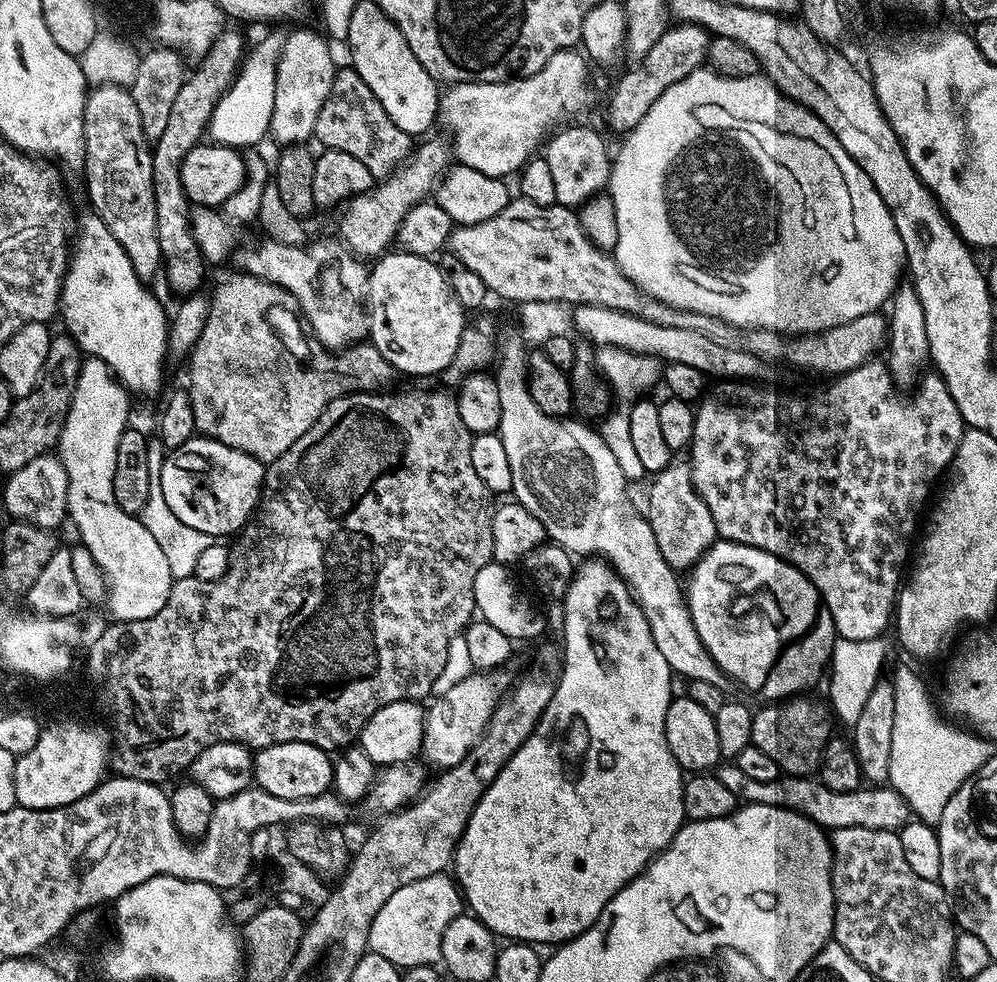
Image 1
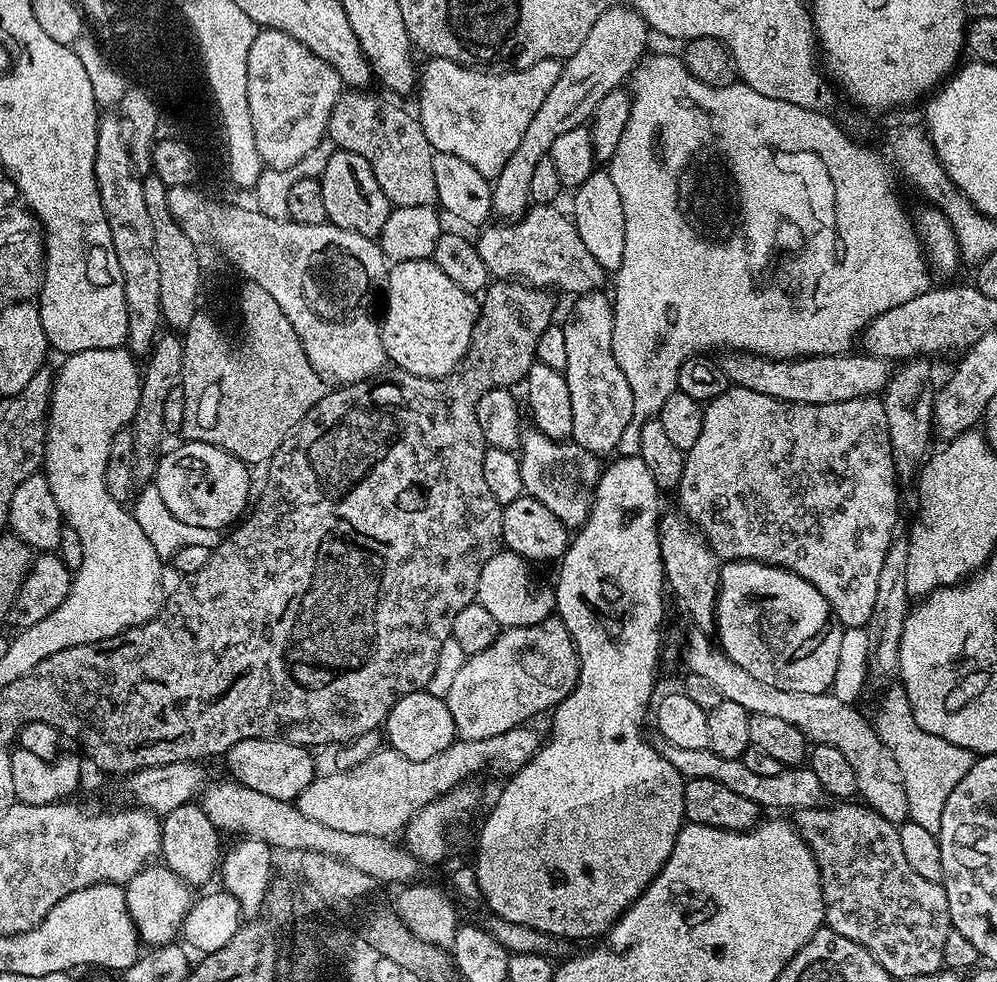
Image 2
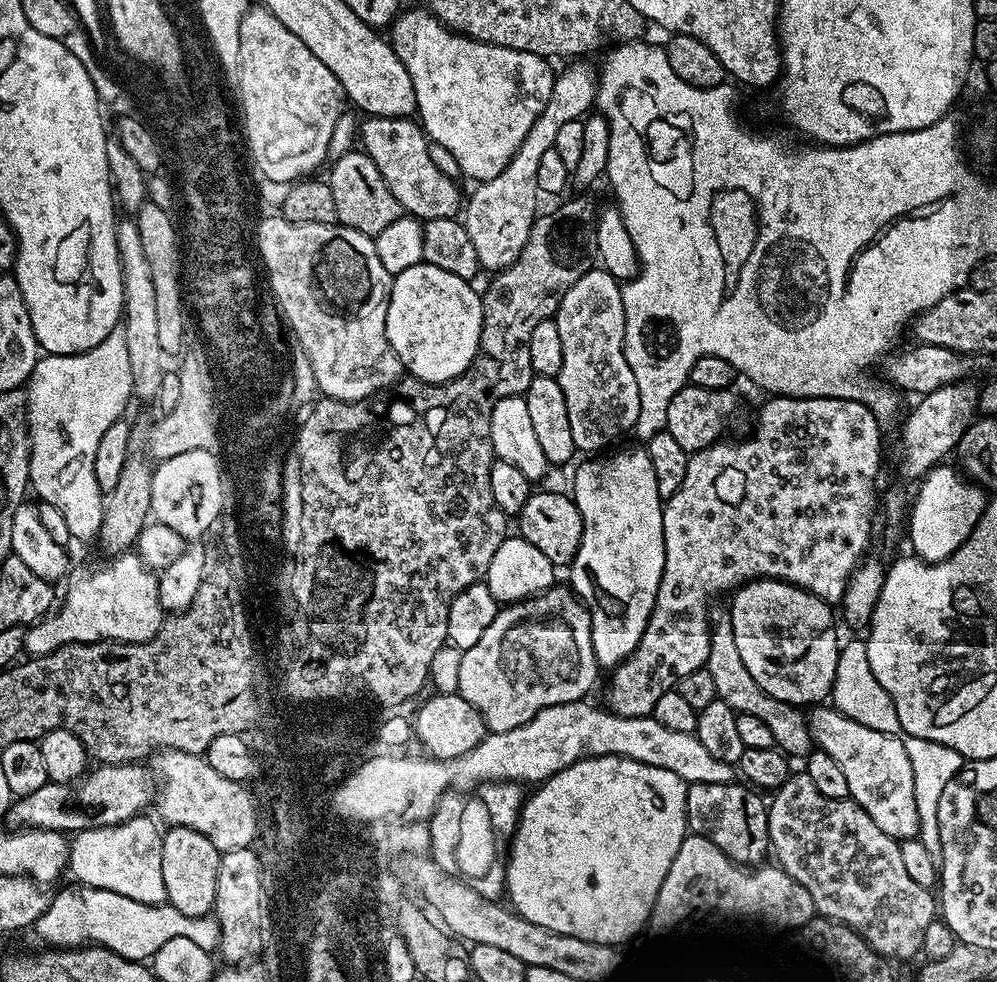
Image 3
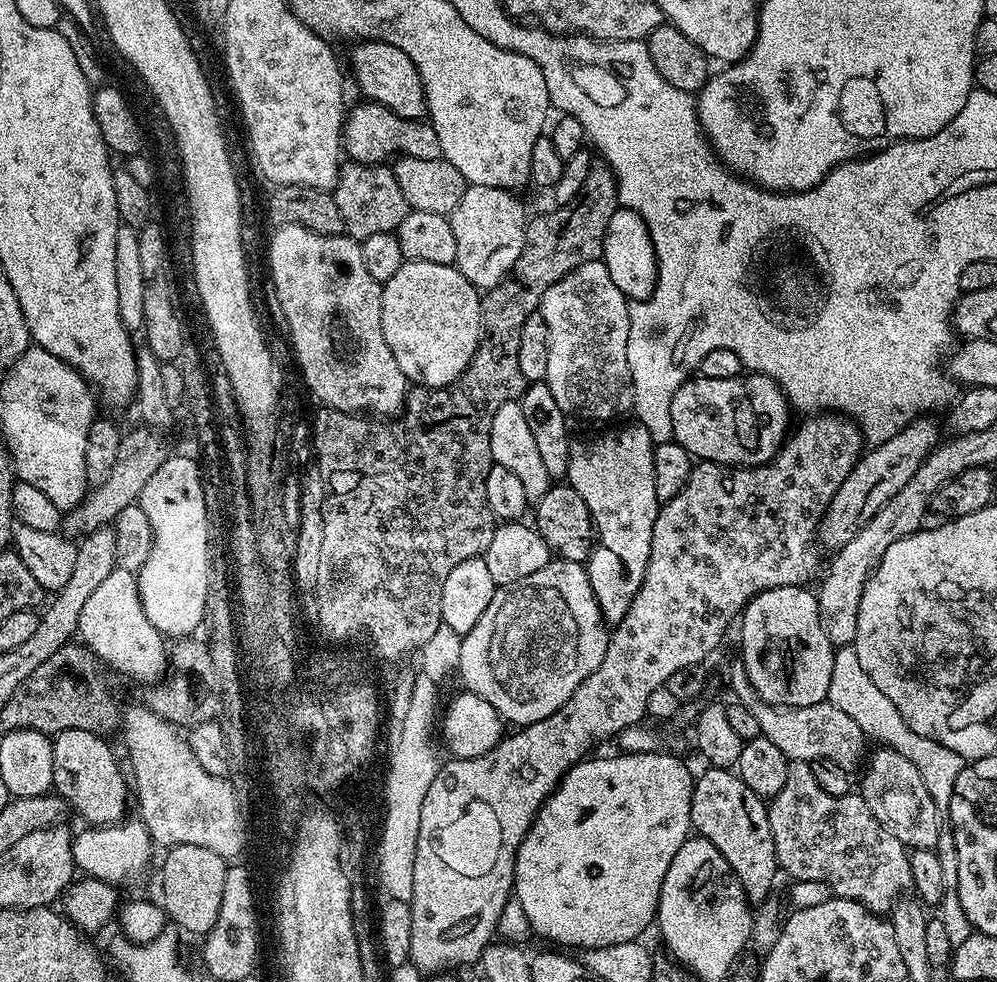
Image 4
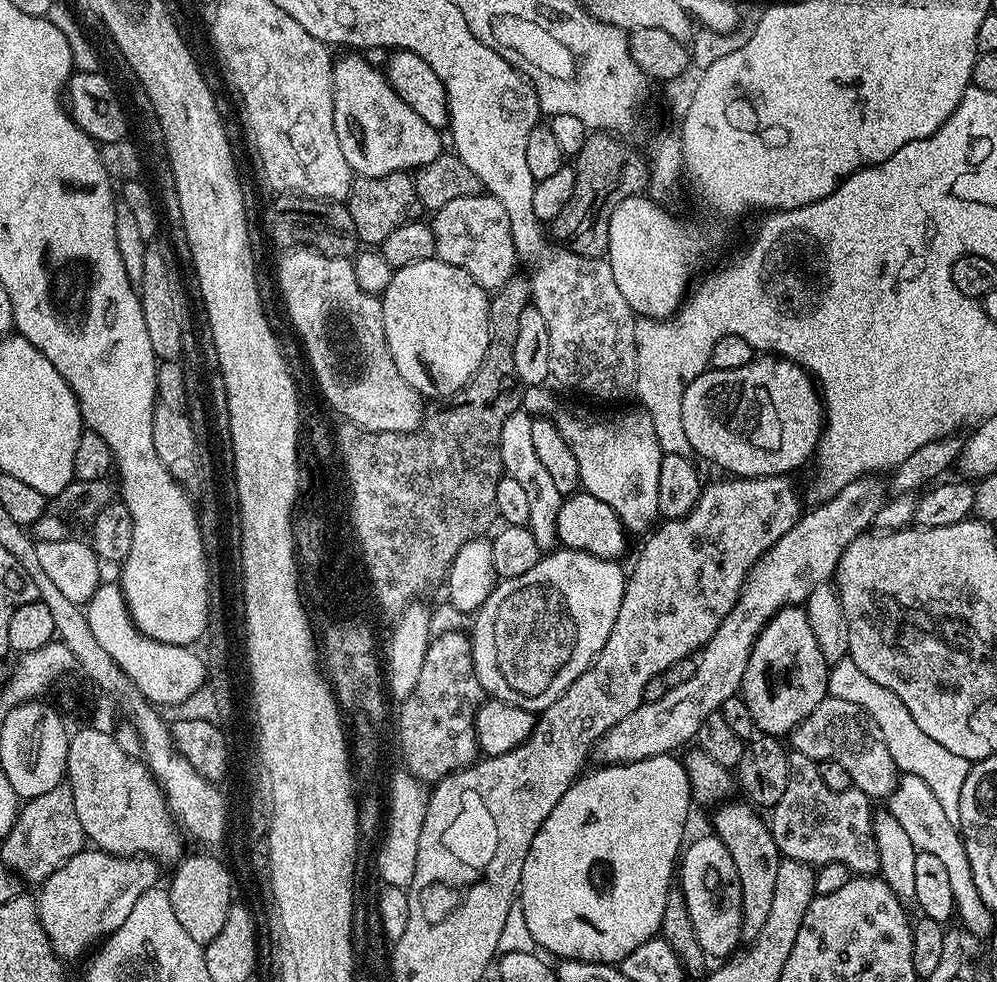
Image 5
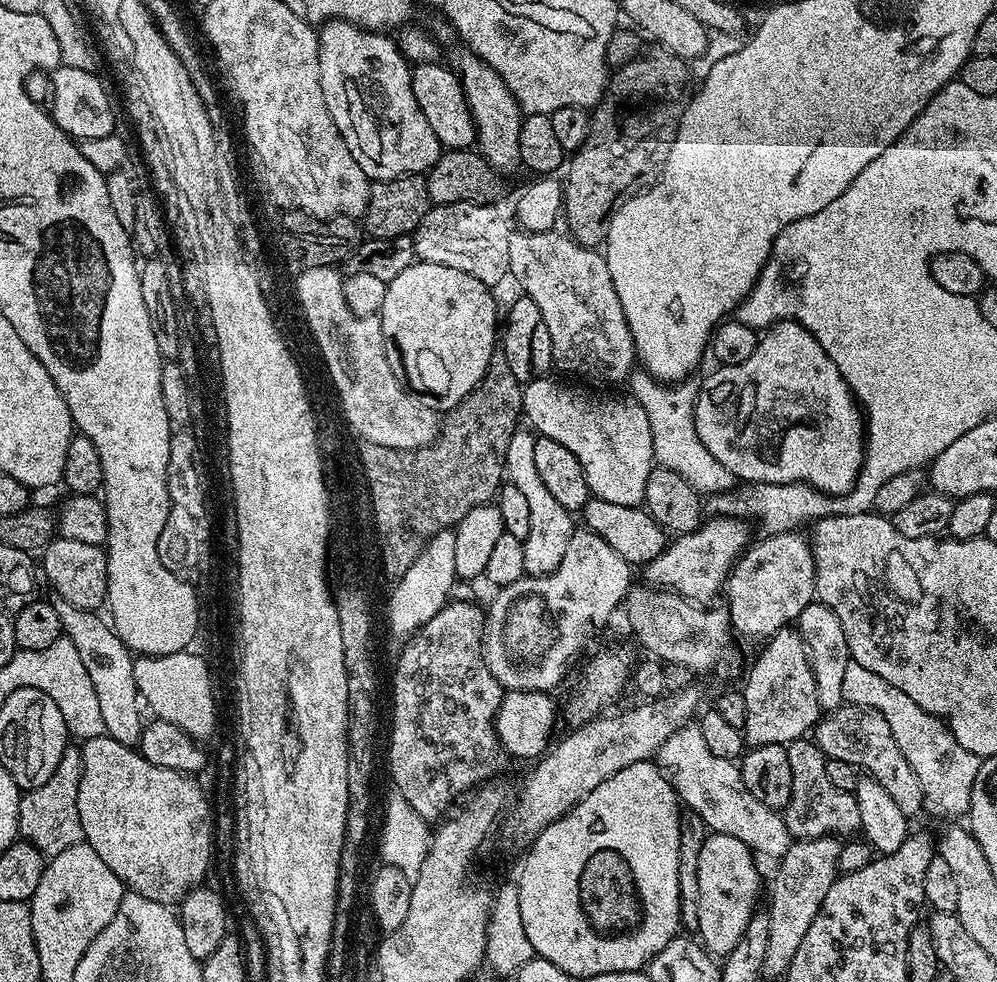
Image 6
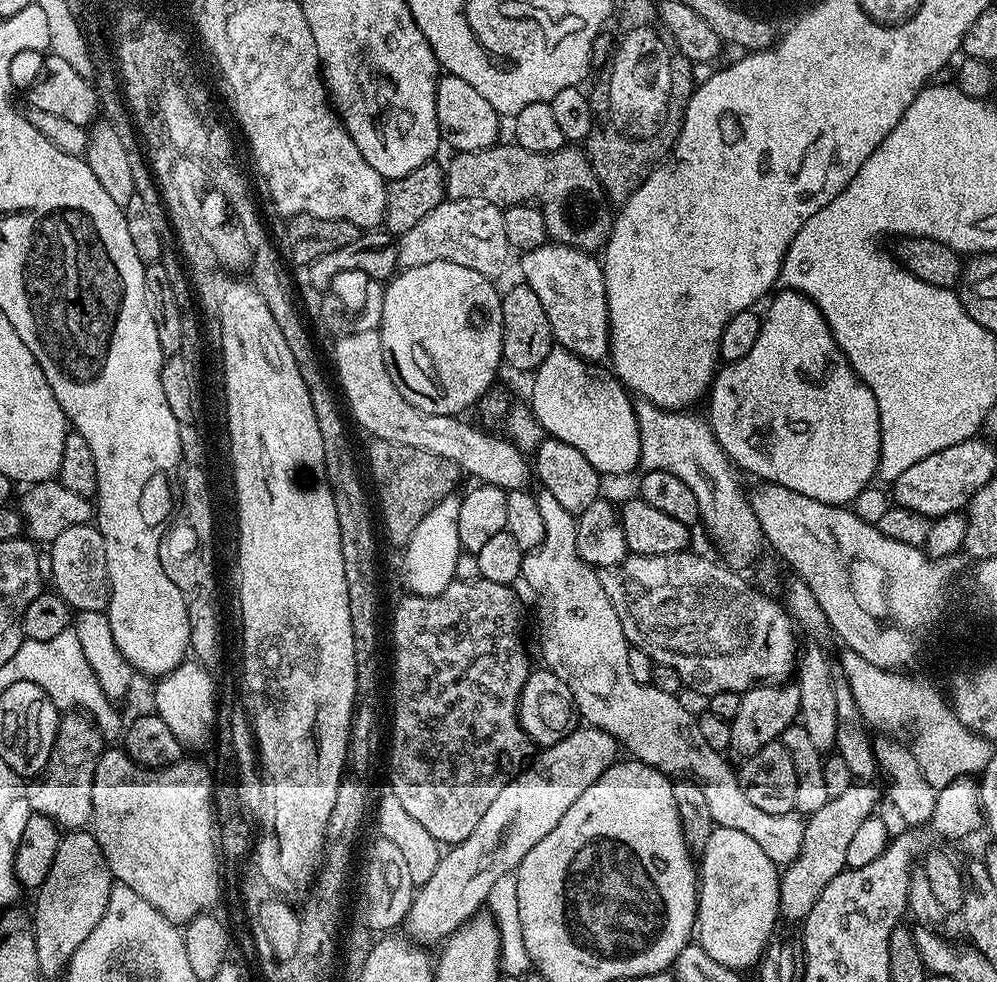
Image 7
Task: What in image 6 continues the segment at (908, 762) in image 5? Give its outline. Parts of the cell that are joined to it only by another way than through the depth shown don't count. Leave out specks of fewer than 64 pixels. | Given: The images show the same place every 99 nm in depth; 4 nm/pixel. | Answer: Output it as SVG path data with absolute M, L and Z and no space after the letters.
M866 666L846 668L842 681L842 694L845 701L855 704L858 700L872 700L872 708L886 718L890 726L890 734L894 734L894 742L898 742L898 750L906 754L906 762L910 762L910 770L918 774L918 782L924 791L924 799L929 805L941 808L948 816L963 817L970 806L970 794L974 790L974 778L978 778L981 757L970 754L954 738L954 734L944 721L922 710L918 702L913 702L902 690L894 690L886 678L878 678L878 674L870 674Z

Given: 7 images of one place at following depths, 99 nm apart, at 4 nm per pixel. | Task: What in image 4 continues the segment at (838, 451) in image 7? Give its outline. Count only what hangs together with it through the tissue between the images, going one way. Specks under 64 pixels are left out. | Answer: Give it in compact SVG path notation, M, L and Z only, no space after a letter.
M696 374L683 381L672 395L672 439L700 462L729 466L771 464L790 432L788 411L788 397L769 376L706 378Z

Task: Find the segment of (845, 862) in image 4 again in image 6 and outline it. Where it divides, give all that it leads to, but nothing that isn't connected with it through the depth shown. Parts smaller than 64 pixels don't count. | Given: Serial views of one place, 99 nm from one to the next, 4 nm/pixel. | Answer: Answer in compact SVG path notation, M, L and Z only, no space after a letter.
M811 739L790 742L790 802L782 810L786 830L793 841L813 840L823 836L852 838L860 832L858 802L855 795L838 790L826 775L826 757Z

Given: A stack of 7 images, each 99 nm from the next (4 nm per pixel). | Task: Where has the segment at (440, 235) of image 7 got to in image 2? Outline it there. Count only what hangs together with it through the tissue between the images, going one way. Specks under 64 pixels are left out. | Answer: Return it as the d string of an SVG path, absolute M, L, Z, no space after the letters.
M618 2L613 8L606 10L602 18L598 18L598 22L590 26L590 34L586 34L582 46L578 46L578 50L574 50L574 54L563 61L558 74L558 82L550 86L550 94L546 94L542 106L538 106L538 114L530 118L530 126L526 126L526 134L522 134L522 142L518 142L518 150L510 154L506 166L502 166L502 170L492 180L492 210L501 221L519 220L528 211L532 199L530 181L532 181L538 162L542 162L550 146L554 146L554 138L559 138L561 134L567 134L569 130L587 125L591 121L592 111L596 109L598 102L602 102L602 98L606 98L610 90L621 87L631 77L636 65L644 59L649 51L648 36L650 37L650 29L642 18L642 14L635 12L624 2Z

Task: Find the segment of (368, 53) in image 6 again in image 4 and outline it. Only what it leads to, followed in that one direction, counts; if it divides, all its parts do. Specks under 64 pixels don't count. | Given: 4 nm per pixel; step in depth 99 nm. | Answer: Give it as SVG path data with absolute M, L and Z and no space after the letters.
M360 102L356 109L347 113L342 133L342 148L348 152L358 164L382 164L393 158L409 156L410 158L426 158L438 160L442 157L442 146L438 142L438 134L431 123L419 120L407 120L383 108L380 104Z

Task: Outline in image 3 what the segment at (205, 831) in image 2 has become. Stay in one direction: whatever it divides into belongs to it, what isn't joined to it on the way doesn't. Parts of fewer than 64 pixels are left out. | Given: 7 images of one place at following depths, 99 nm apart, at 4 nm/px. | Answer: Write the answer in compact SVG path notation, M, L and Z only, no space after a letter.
M169 827L167 831L163 833L162 842L162 882L166 882L167 903L190 918L207 916L216 907L222 853L197 830Z

